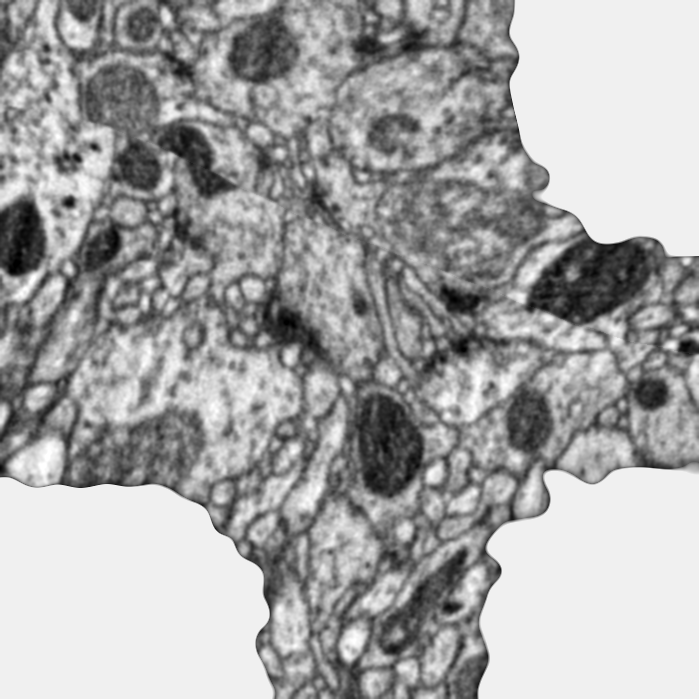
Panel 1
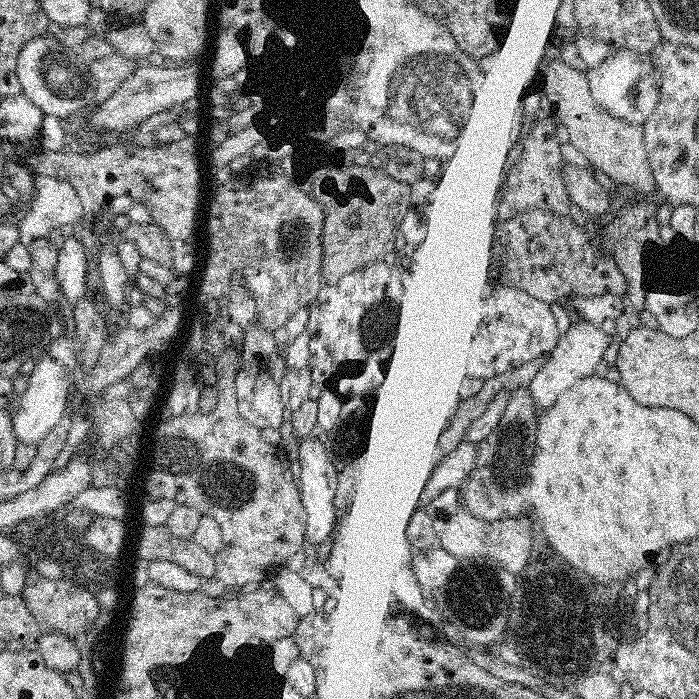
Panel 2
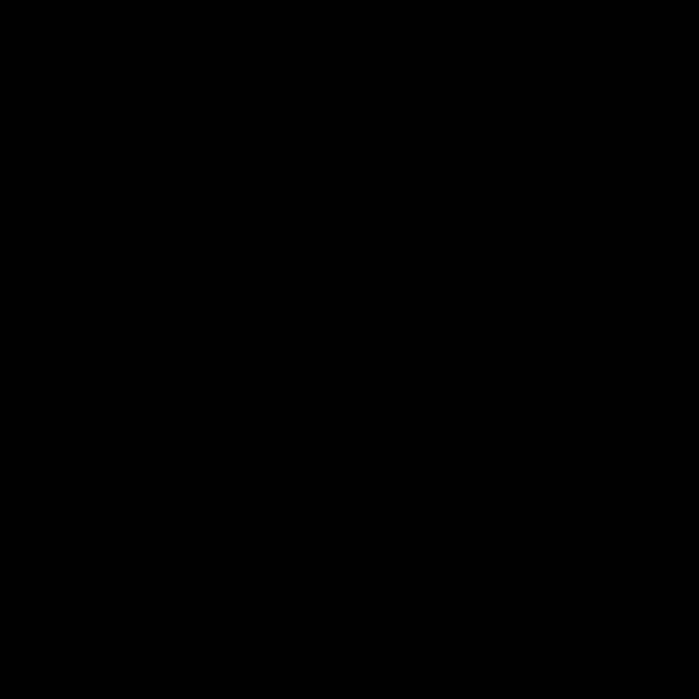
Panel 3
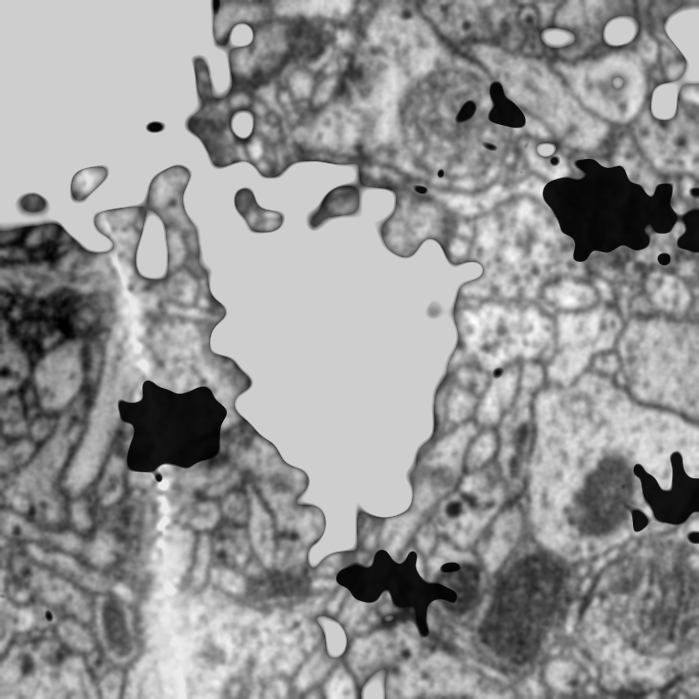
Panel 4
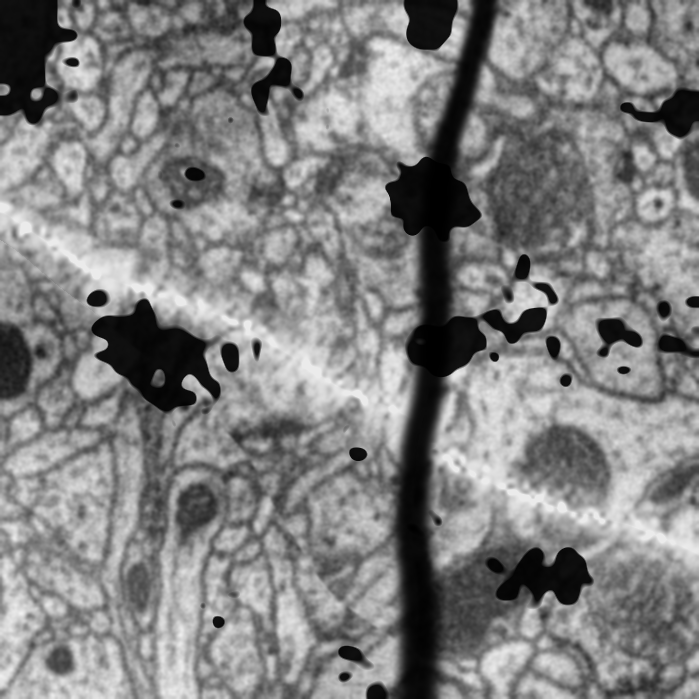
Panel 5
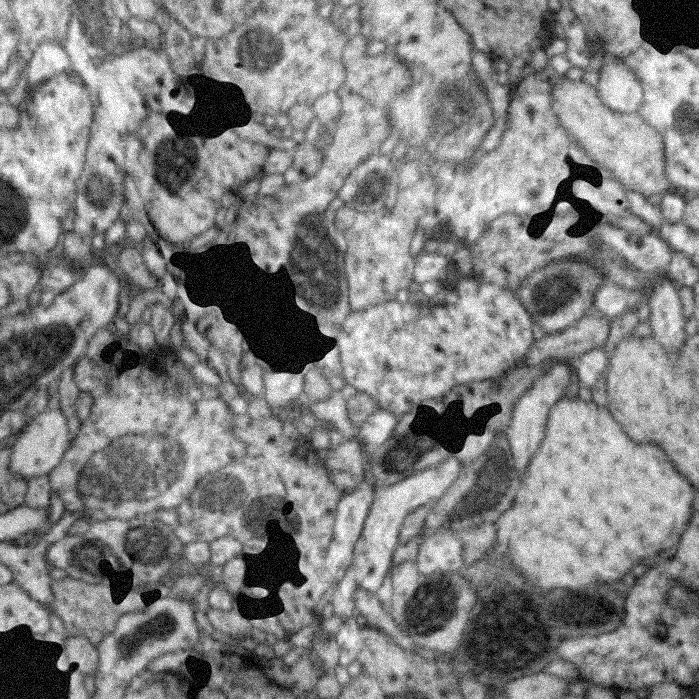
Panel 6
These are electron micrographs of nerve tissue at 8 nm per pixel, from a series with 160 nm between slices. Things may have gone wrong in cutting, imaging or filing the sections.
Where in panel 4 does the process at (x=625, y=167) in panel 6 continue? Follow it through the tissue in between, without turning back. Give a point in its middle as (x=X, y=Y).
(x=527, y=82)

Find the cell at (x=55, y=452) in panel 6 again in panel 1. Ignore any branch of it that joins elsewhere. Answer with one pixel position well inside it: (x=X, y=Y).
(x=38, y=469)

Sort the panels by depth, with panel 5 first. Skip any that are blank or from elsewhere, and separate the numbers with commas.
5, 4, 2, 6, 1

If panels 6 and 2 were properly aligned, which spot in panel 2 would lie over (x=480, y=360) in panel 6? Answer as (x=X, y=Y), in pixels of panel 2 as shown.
(x=496, y=359)

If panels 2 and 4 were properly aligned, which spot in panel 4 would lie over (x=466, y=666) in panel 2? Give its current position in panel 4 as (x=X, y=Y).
(x=453, y=670)

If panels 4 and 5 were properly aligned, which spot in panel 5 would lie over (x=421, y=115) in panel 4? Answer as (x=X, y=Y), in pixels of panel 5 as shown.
(x=434, y=114)

